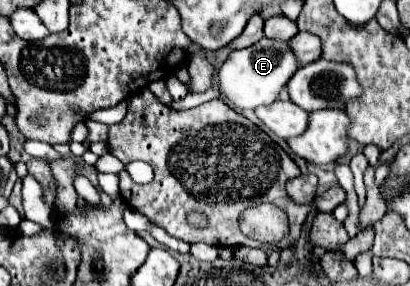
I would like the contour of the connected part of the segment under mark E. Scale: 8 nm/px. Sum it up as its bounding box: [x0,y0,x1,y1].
[217,38,297,110]

